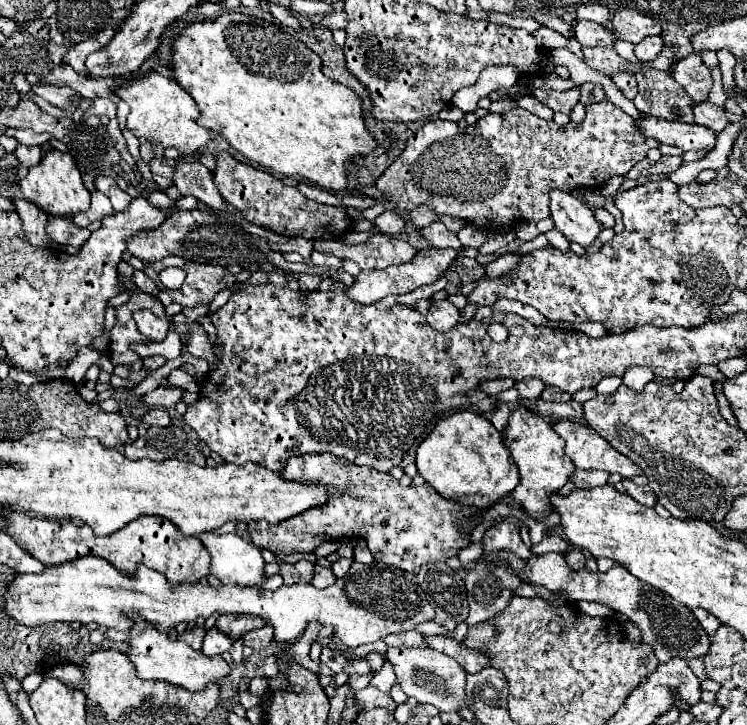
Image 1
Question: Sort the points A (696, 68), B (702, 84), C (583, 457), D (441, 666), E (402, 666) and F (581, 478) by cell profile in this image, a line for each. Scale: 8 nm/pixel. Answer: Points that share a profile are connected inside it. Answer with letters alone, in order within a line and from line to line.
A B
C
D E
F

